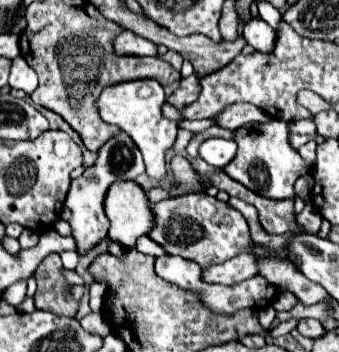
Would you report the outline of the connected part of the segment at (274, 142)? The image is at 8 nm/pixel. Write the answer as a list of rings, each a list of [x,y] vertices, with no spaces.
[[[271,119],[269,123],[249,123],[235,131],[233,141],[237,143],[237,155],[235,159],[223,167],[223,171],[245,185],[247,189],[255,191],[257,195],[263,195],[267,199],[293,199],[293,183],[297,177],[305,175],[309,171],[309,165],[301,159],[301,155],[289,145],[287,141],[289,129],[285,121]]]

